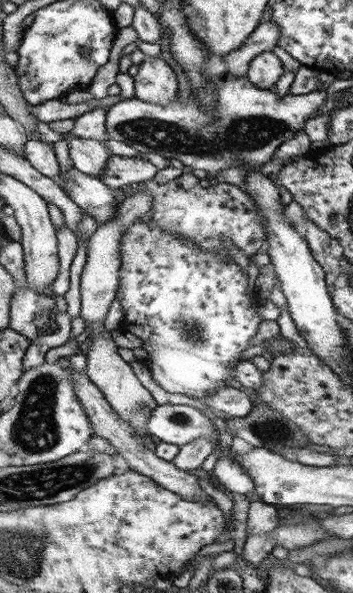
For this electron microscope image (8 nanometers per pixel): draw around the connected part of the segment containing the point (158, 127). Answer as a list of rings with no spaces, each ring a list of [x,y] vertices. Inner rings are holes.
[[[211,75],[210,82],[216,84],[217,109],[211,113],[205,111],[199,94],[193,90],[187,102],[179,100],[179,93],[175,101],[167,105],[147,103],[144,100],[131,98],[108,108],[106,112],[106,132],[109,139],[124,142],[138,152],[149,154],[155,152],[163,158],[177,158],[185,167],[193,169],[194,173],[212,175],[231,168],[244,166],[261,166],[275,154],[277,148],[287,140],[293,139],[297,132],[303,131],[305,121],[316,118],[321,107],[327,100],[326,91],[311,91],[306,94],[287,93],[285,98],[277,98],[275,88],[262,89],[246,77],[232,75]]]

